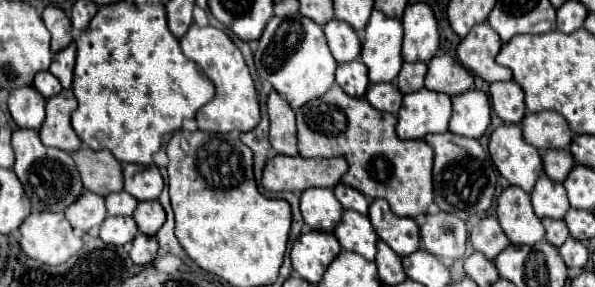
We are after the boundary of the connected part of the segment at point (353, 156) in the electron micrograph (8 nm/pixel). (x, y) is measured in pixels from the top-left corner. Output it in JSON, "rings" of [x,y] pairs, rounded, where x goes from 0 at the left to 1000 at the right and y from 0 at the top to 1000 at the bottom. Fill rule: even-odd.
{"rings":[[[560,293],[543,334],[516,355],[497,394],[497,443],[503,460],[503,537],[509,551],[553,551],[576,544],[587,564],[587,599],[576,634],[590,655],[600,655],[620,690],[647,690],[664,753],[697,760],[701,746],[714,746],[721,711],[728,704],[728,516],[714,488],[671,488],[664,474],[667,411],[650,390],[637,390],[617,362],[610,341],[583,334],[566,293]]]}

